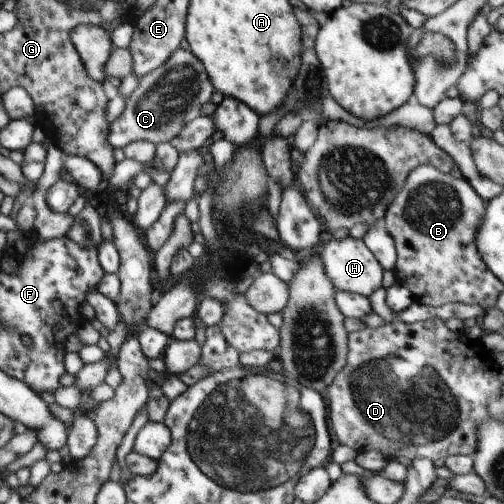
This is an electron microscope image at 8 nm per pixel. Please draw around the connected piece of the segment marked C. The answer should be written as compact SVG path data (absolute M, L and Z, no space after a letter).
M179 48L166 62L162 63L162 66L139 79L138 86L132 92L132 96L125 100L124 111L112 124L109 124L108 142L113 149L123 149L127 144L140 140L150 140L155 145L168 142L182 132L185 124L200 116L200 109L206 102L210 102L214 92L214 87L202 62L192 54L192 51L188 52L188 50Z

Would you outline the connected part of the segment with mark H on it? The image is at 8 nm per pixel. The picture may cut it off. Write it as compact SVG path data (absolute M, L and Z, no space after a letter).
M328 234L318 248L318 255L322 260L326 276L330 278L330 282L333 282L336 291L361 294L368 298L378 288L382 287L384 276L382 265L368 250L362 239L349 236L342 240L336 240Z

